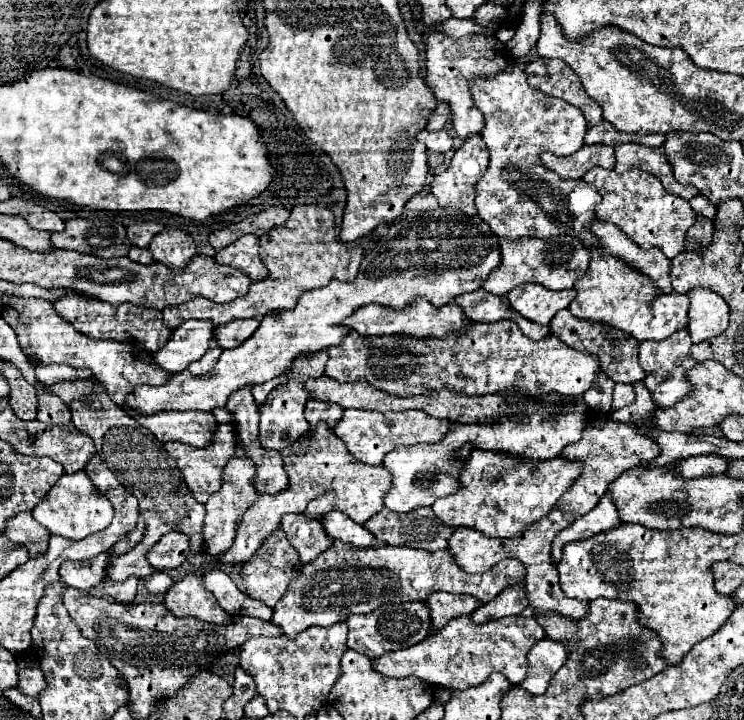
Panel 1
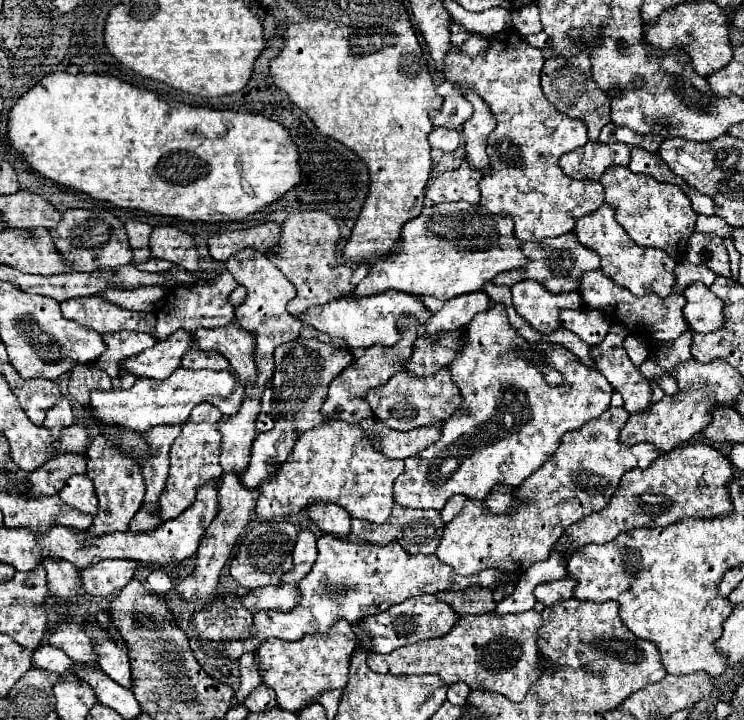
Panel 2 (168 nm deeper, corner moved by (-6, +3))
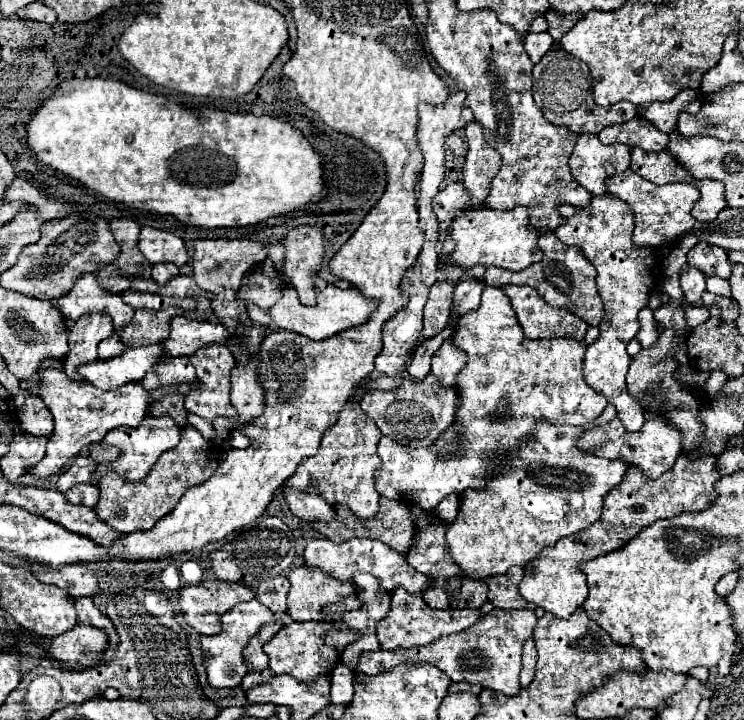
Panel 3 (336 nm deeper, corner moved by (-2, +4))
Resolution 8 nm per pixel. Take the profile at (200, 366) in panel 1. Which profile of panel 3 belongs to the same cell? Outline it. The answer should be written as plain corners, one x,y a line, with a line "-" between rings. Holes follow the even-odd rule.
206,346
204,350
198,350
196,354
192,354
190,364
196,368
196,380
200,382
200,390
192,390
192,394
188,394
188,398
184,400
184,406
188,412
194,412
206,420
214,420
216,416
230,416
236,418
236,410
230,404
230,370
232,370
232,362
234,356
228,350
228,346

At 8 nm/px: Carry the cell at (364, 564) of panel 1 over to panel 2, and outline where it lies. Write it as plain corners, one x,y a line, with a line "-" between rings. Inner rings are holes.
322,535
318,539
318,557
312,565
312,571
300,581
300,605
290,611
290,613
280,613
280,611
258,611
254,613
254,629
252,637
266,641
270,637
284,639
284,641
298,641
306,633
326,633
336,621
346,619
348,623
356,623
368,615
378,615
386,611
390,605
398,605
404,599
424,595
424,593
438,593
438,591
464,591
466,587
480,585
486,589
496,589
496,579
504,577
502,571
498,569
484,569
472,577
462,577
456,575
456,571
448,565
444,565
436,555
410,555
406,553
398,543
388,543
388,545
372,545
372,543
358,543
358,541
348,541
348,539
338,539
334,535

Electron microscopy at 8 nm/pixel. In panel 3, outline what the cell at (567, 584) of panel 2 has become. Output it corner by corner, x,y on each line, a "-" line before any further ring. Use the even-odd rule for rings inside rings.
680,454
674,466
656,480
646,478
640,468
630,466
630,470
626,470
624,474
624,480
606,494
602,516
598,522
594,522
586,530
560,538
554,546
544,548
540,556
524,568
524,580
518,586
520,594
524,596
524,600
534,602
546,612
552,612
558,618
568,618
578,606
582,606
588,596
586,576
578,568
580,560
590,560
600,554
618,550
644,526
650,526
660,518
664,520
682,512
710,508
712,502
718,498
714,490
714,482
718,478
720,472
716,468
716,456
688,458
688,454

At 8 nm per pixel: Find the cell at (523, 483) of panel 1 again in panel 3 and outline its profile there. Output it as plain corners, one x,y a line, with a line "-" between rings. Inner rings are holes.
450,494
446,496
438,506
436,506
436,516
440,522
444,524
450,524
456,520
456,494

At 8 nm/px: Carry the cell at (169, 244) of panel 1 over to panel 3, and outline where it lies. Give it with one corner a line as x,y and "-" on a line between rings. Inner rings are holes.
144,226
140,232
138,246
150,264
172,262
176,266
184,266
188,262
188,252
186,252
184,240
166,230
156,230
152,226

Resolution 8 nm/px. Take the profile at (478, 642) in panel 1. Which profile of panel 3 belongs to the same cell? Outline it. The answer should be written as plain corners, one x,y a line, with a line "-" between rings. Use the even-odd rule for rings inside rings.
492,608
476,624
472,624
468,630
462,630
460,634
450,634
448,638
440,638
428,646
414,646
408,650
376,650
376,652
364,652
360,654
358,672
364,672
368,676
388,672
390,668
398,664
432,664
446,672
452,682
470,682
480,684
482,688
492,688
496,692
502,692
504,696
514,696
520,692
520,656
524,642
532,636
532,630
536,628
538,618
532,610
500,610

